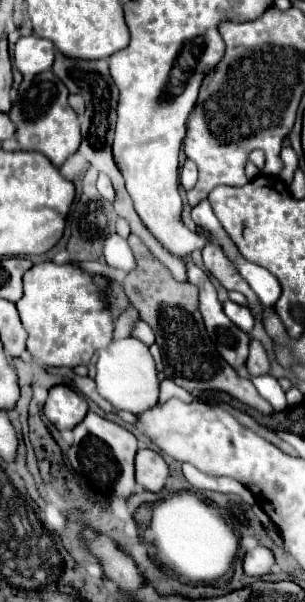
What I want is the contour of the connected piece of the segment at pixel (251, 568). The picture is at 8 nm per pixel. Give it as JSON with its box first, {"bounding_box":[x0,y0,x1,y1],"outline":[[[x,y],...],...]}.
{"bounding_box":[242,547,274,577],"outline":[[[256,547],[256,549],[248,551],[242,561],[244,573],[252,575],[252,577],[260,577],[260,575],[268,573],[272,565],[274,565],[274,555],[266,547]]]}

